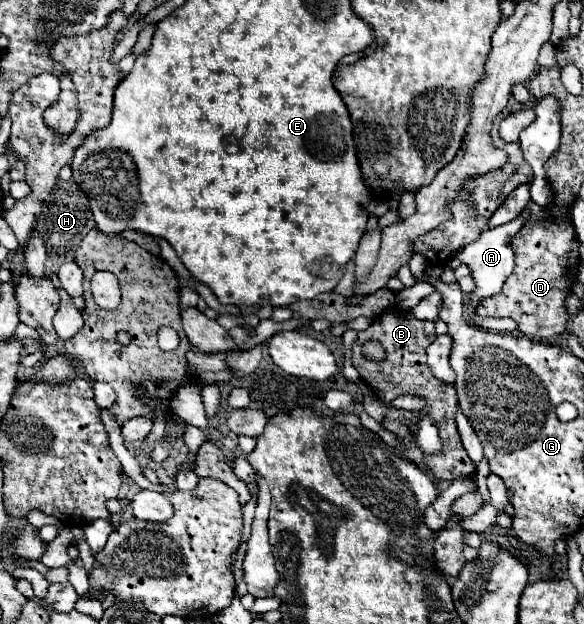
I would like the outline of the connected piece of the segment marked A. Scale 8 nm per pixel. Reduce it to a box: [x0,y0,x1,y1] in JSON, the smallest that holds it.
[448,217,524,301]

